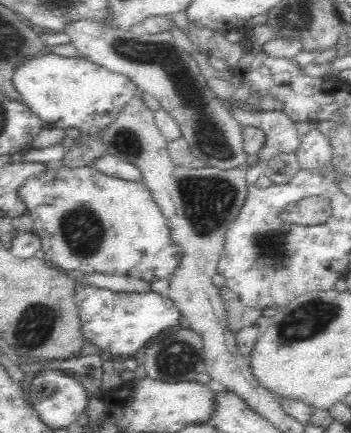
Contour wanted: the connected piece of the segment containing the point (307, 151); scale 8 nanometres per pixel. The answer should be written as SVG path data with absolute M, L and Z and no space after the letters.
M319 126L309 130L296 148L300 168L307 169L319 166L332 158L332 146L327 136L322 134Z

